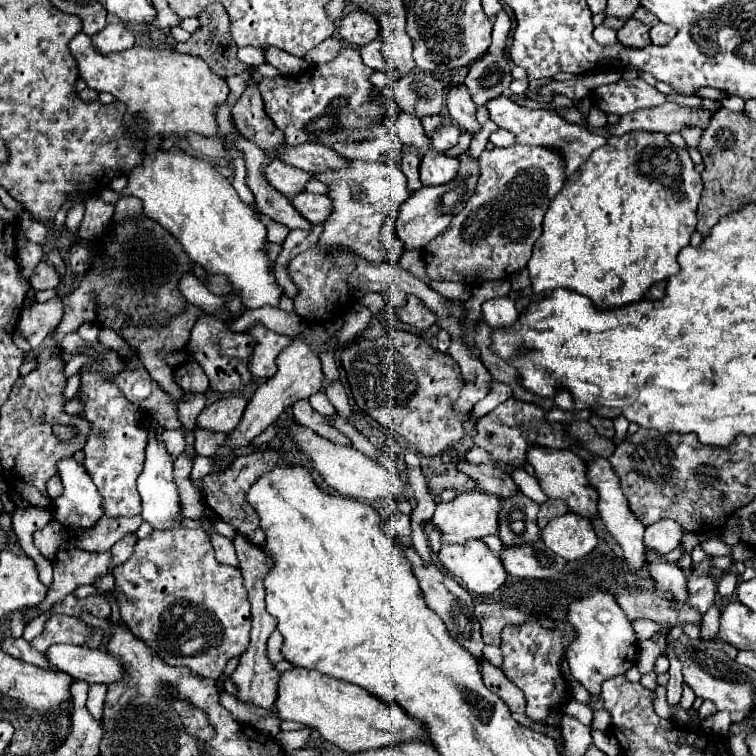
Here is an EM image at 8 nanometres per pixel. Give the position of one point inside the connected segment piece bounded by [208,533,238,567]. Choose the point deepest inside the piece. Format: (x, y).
(223, 546)

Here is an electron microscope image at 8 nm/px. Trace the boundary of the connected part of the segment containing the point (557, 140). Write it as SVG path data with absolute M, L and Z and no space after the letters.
M504 95L494 99L494 101L488 101L486 109L490 111L490 117L494 119L494 123L498 127L504 127L510 133L514 133L516 143L546 147L546 149L554 149L556 153L560 153L560 157L562 157L562 161L566 165L566 177L572 177L580 169L580 165L590 159L590 153L606 143L606 137L596 135L596 133L592 133L592 131L588 131L588 129L584 129L584 127L580 127L576 123L564 121L564 117L560 117L556 111L528 109L528 107L516 105L512 99L508 99Z

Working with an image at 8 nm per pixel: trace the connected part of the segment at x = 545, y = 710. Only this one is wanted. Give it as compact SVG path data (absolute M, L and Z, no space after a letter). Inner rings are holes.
M530 617L530 621L522 625L506 625L500 633L500 651L504 657L502 673L516 683L526 695L526 715L540 725L548 723L548 717L554 711L564 711L564 705L572 701L572 691L568 689L568 681L562 675L562 657L574 641L574 627L568 621L554 621L552 629L546 629L540 619Z

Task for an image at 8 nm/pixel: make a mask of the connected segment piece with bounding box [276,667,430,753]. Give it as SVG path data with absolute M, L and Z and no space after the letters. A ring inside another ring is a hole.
M302 667L282 673L276 709L280 719L298 721L306 727L318 729L324 741L338 745L346 753L390 747L394 743L406 743L414 739L430 743L426 737L426 725L422 725L422 721L414 721L414 717L410 717L406 711L382 701L380 697L374 697L372 693L366 693L354 683L326 677L318 671L306 671Z

